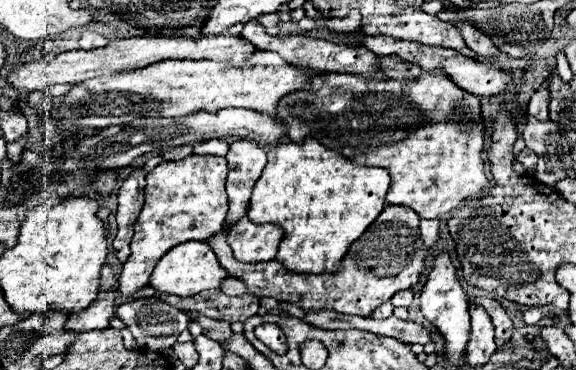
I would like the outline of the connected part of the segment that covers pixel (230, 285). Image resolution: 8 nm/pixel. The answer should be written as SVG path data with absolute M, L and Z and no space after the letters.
M229 276L227 280L223 280L221 290L223 290L225 294L229 294L229 296L243 296L243 294L247 292L247 286L243 284L243 280L239 280L239 278L235 278L235 276Z

